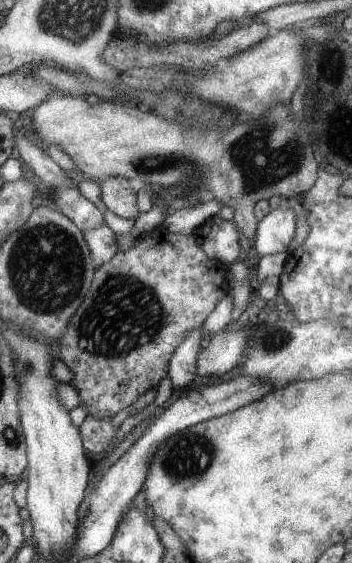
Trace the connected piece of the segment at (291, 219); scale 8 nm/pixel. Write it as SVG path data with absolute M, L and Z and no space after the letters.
M278 207L258 221L256 239L252 241L252 246L260 258L287 252L296 231L296 218L291 207L284 211Z

